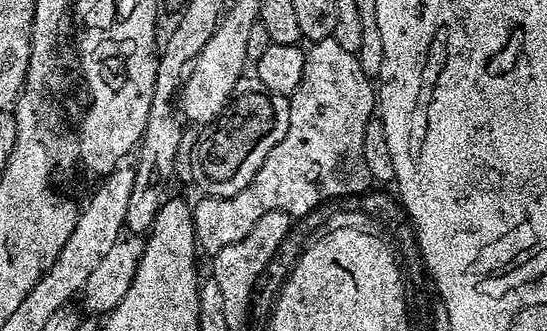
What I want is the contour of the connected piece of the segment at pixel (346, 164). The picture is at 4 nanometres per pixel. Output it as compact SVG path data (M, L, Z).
M333 37L313 43L306 50L304 76L300 76L300 84L289 95L289 100L288 132L284 132L284 140L264 156L264 164L260 164L256 176L248 180L248 188L240 188L236 196L202 196L198 203L193 203L194 239L203 255L219 254L228 248L228 244L244 240L264 212L283 210L288 215L297 216L316 209L329 198L342 198L345 194L361 196L371 189L372 179L366 172L364 160L364 128L368 128L376 114L376 86L360 68L356 54L343 49Z

